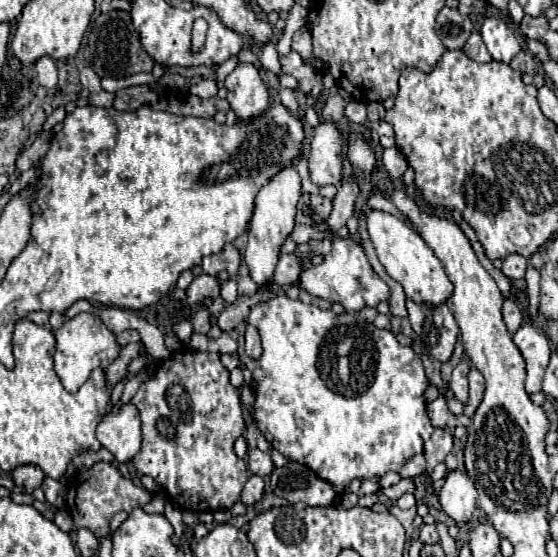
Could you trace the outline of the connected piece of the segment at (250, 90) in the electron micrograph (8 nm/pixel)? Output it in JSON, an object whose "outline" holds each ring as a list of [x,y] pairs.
{"outline":[[[239,64],[227,78],[227,100],[237,114],[237,120],[253,120],[269,108],[267,88],[253,64]]]}

